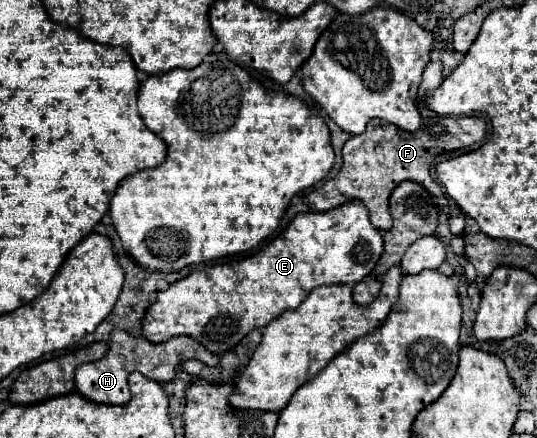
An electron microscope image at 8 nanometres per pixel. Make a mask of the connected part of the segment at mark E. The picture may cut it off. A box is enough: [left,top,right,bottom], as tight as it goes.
[143,201,383,355]

